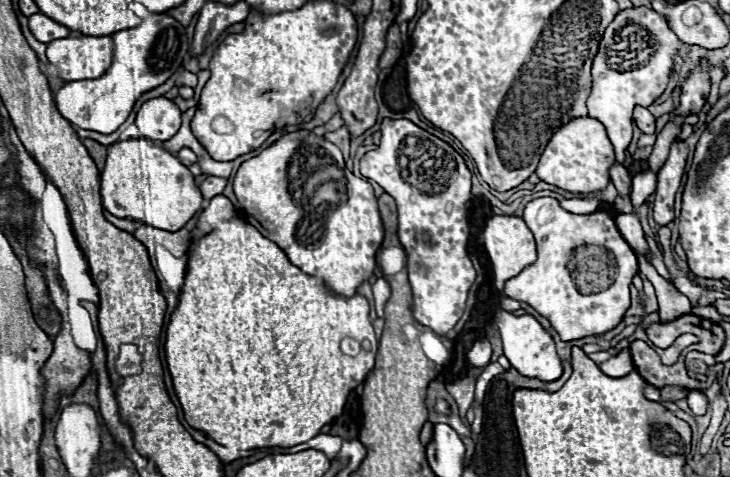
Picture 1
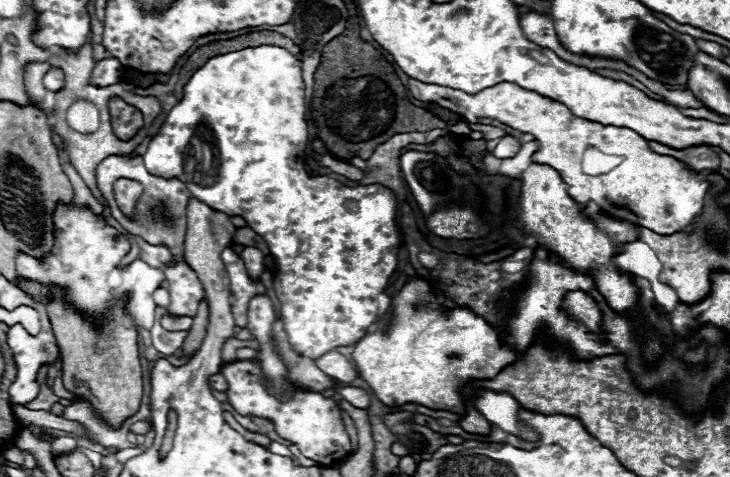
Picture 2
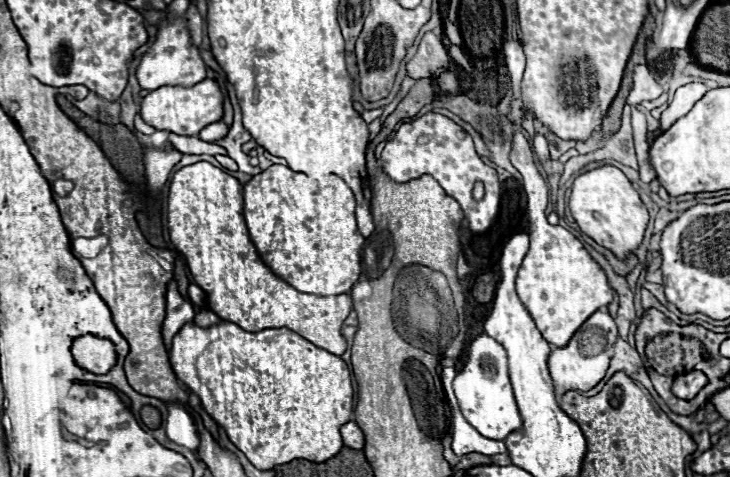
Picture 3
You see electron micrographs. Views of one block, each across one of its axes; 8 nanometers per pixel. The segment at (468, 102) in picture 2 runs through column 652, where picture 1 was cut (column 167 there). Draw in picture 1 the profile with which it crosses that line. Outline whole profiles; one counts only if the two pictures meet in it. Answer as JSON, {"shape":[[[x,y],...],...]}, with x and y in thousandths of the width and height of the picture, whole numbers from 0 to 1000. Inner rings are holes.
{"shape":[[[200,289],[159,298],[148,310],[137,407],[140,428],[151,449],[197,465],[200,474],[227,486],[244,486],[252,478],[255,465],[277,436],[279,419],[263,361],[249,348],[241,327]]]}

